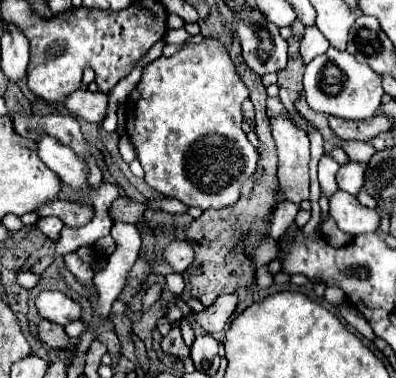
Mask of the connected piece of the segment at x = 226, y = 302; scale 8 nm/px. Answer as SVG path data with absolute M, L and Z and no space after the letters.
M221 295L217 297L217 301L207 307L203 313L195 313L195 321L207 331L207 333L215 333L215 331L223 331L223 325L227 325L229 317L233 315L233 311L237 309L239 297L233 295Z

